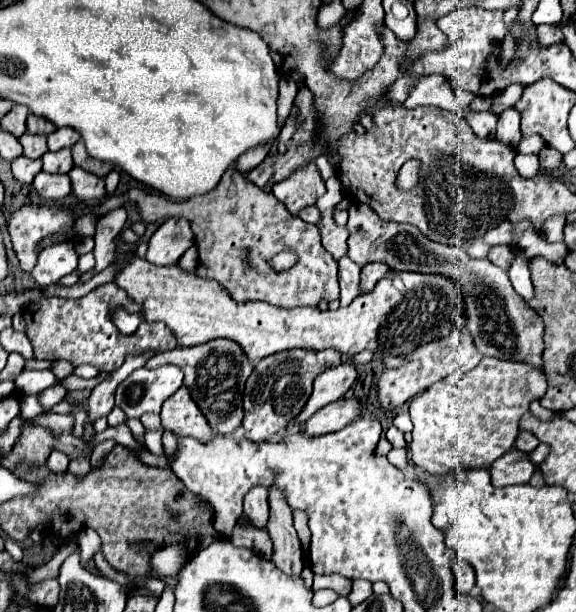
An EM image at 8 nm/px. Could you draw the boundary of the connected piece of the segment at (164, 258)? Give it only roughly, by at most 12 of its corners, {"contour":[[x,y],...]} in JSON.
{"contour":[[172,217],[148,241],[146,259],[176,265],[194,245],[188,221]]}

